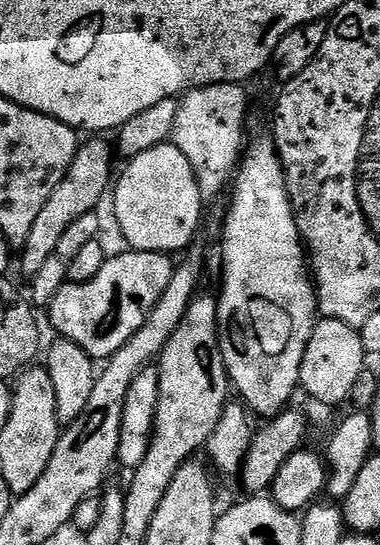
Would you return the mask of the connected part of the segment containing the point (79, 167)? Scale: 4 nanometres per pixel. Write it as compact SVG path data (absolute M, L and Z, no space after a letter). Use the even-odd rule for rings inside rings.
M88 139L81 144L80 150L76 152L74 163L70 163L70 171L66 171L66 175L62 179L62 183L58 183L58 187L54 187L54 195L50 195L50 199L44 206L42 212L38 215L38 220L34 222L34 227L30 227L30 239L26 239L26 243L22 246L21 255L18 257L18 269L25 273L25 278L32 278L38 275L38 270L46 264L46 259L56 256L56 248L62 235L71 225L78 219L82 219L82 215L87 213L95 213L101 207L100 200L104 197L104 192L109 192L110 186L114 181L114 173L112 177L112 153L114 157L114 145L108 142L108 139Z

